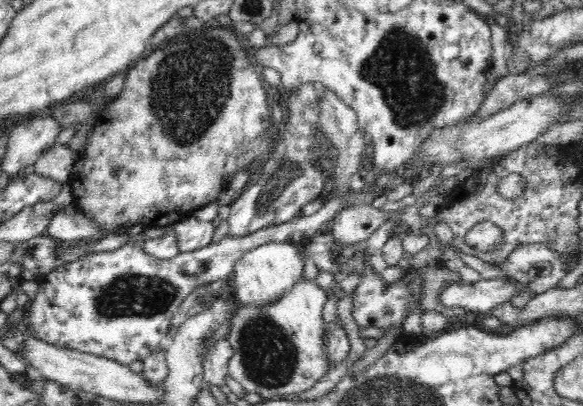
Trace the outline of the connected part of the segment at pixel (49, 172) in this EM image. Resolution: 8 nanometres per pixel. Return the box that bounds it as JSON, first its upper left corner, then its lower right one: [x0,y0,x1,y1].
[35,143,79,186]

